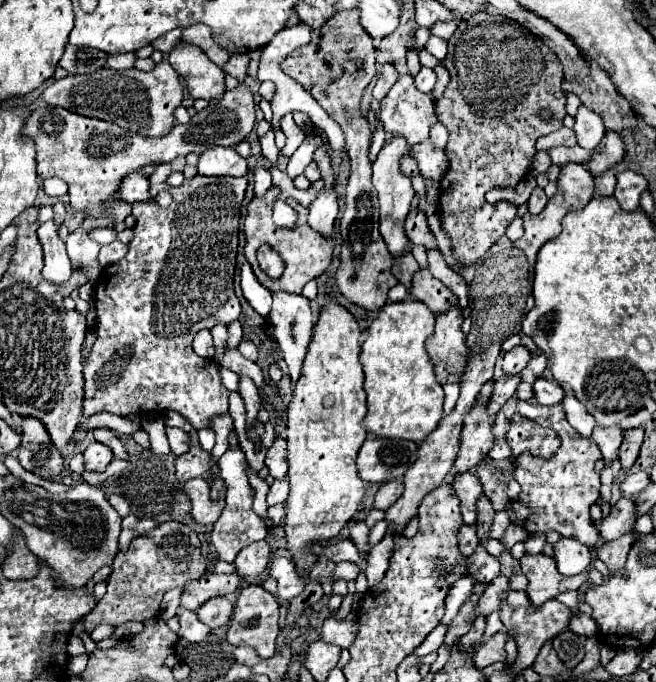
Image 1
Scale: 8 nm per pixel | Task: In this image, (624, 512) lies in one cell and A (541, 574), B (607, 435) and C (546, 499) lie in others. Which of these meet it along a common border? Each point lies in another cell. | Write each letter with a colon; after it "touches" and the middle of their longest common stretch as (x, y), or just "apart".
A: apart
B: apart
C: touches (599, 533)

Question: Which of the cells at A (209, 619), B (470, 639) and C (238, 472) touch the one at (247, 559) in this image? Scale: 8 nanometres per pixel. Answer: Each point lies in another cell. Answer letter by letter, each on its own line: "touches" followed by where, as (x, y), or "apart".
A: apart
B: apart
C: touches (247, 545)

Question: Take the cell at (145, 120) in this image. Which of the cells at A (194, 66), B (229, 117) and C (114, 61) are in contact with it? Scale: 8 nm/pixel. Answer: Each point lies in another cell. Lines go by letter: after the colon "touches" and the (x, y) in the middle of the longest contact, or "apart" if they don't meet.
A: touches (175, 71)
B: touches (108, 121)
C: touches (120, 69)

